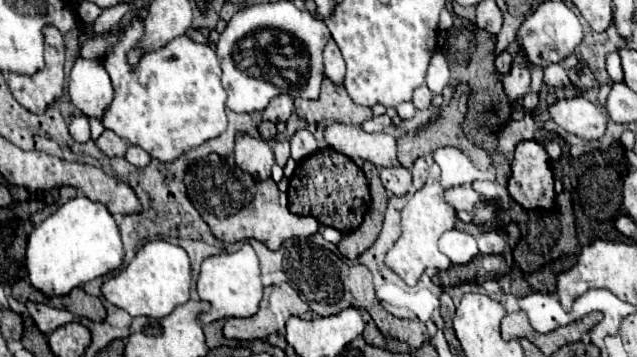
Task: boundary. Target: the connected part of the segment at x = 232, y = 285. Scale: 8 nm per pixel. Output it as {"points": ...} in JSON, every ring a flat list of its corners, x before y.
{"points":[[243,244,241,250,233,254,211,256,201,264,201,274,197,280,197,294,201,300,211,304,209,312,199,314,201,324,211,324,221,318,249,318,257,314,259,302,263,297,263,284,257,256,251,244]]}

